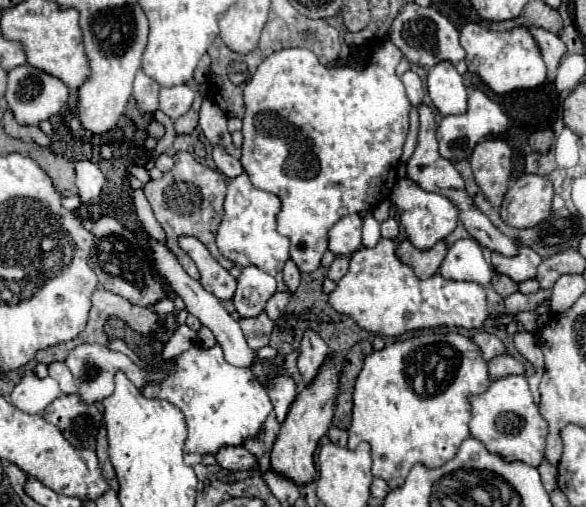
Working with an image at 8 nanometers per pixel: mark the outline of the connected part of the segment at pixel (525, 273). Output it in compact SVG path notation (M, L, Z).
M518 243L518 255L514 255L514 257L498 255L496 251L492 251L494 271L508 275L516 283L522 283L526 279L536 277L536 269L538 269L540 261L542 261L542 257L532 247L522 245L522 243Z

